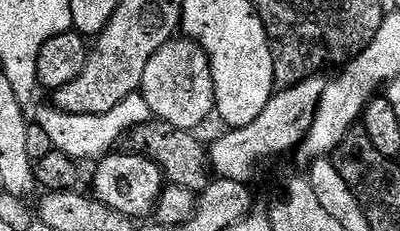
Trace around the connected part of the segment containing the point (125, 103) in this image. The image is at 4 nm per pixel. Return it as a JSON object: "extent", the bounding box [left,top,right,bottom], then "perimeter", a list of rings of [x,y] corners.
{"extent":[33,92,152,163],"perimeter":[[[135,92],[101,116],[75,116],[61,112],[56,106],[46,103],[36,109],[33,121],[50,136],[54,150],[67,154],[73,160],[87,159],[91,163],[108,156],[118,146],[116,144],[120,139],[122,142],[130,130],[152,120],[152,117],[147,101],[140,92]]]}

